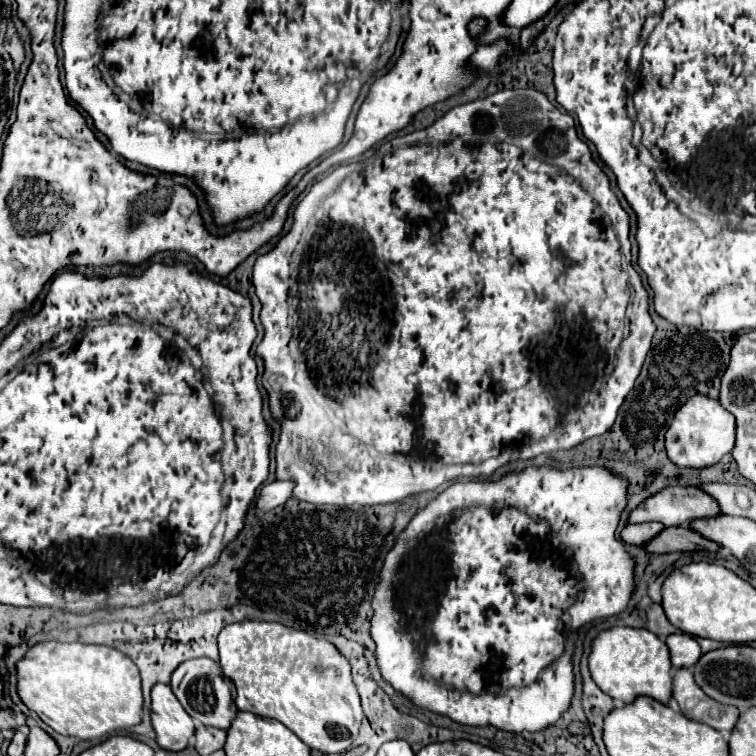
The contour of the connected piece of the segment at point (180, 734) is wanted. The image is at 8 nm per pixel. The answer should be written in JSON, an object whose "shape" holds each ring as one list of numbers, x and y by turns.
{"shape":[[170,684,152,686,152,726,160,748,170,752,184,750,194,734,194,722,170,690]]}

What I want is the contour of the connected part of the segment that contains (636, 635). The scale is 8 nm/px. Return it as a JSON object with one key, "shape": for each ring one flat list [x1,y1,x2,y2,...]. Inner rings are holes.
{"shape":[[614,626,602,630,592,644,588,662,598,688,622,704,628,704,638,696,650,696,662,704,672,698,672,662,668,646,644,628]]}

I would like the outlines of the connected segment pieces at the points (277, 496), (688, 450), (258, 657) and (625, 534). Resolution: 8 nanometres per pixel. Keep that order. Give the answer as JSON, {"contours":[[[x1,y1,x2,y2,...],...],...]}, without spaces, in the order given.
{"contours":[[[272,482,272,484,266,484,256,500,256,510,260,512,266,512,266,510,272,510,280,504,284,504,288,498,292,496,292,484,290,482]],[[704,394,688,398,674,414,666,432,668,458,680,468,706,468,722,460,734,448,734,416,720,406,718,400]],[[244,620,228,624,218,634,220,666,236,686,236,706,264,718,274,718,290,728,304,744,324,754,344,754,350,750,352,740,358,736,362,706,356,686,350,676,350,664,328,640,314,638,302,630,288,628,278,622]],[[646,522,646,524,628,524,622,530,622,540,628,544,648,544,652,538,656,538,666,526,660,522]]]}

